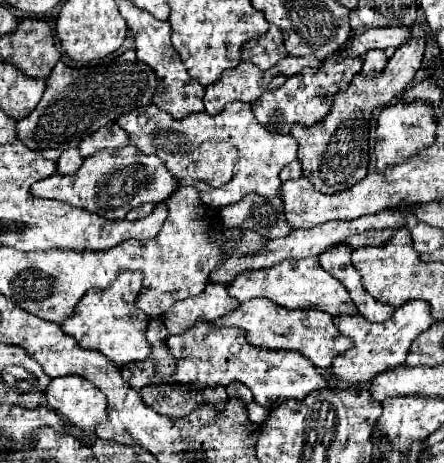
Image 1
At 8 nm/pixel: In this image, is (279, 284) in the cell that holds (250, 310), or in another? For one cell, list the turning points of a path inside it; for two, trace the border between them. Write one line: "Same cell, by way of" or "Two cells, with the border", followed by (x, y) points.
Two cells, with the border (238, 302), (250, 301), (254, 298), (265, 298), (287, 309), (318, 309), (334, 316)

